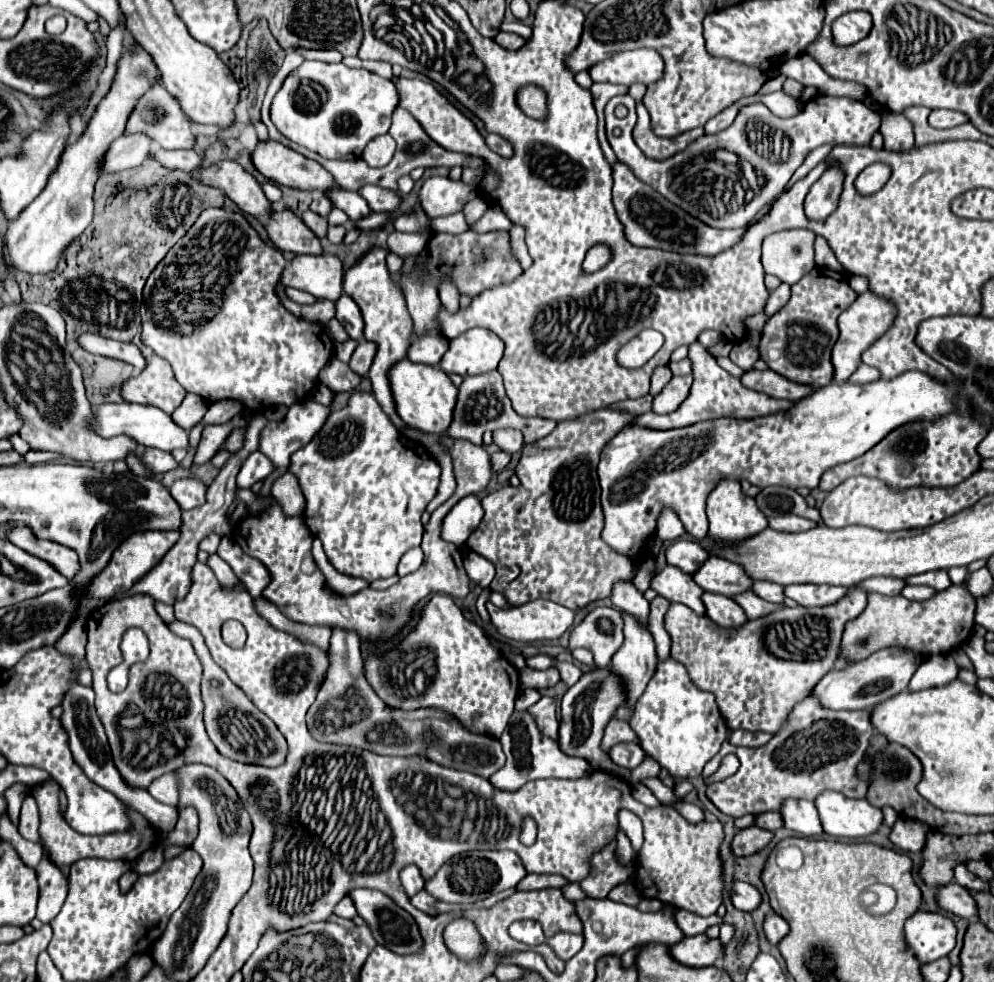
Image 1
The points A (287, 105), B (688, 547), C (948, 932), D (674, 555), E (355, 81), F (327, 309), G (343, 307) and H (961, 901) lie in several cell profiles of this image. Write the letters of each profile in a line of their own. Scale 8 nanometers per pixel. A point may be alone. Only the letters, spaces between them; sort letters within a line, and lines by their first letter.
A E
B D
C
F
G
H

